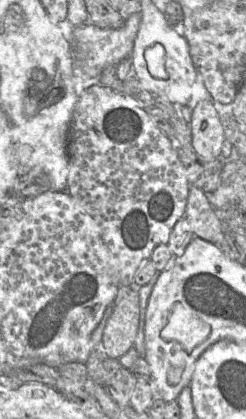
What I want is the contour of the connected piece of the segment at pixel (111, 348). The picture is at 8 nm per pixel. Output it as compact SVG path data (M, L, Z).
M136 292L124 296L113 306L102 336L104 349L109 357L120 358L134 346L139 320L139 299Z

